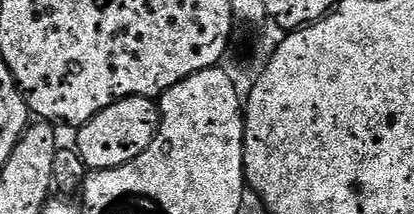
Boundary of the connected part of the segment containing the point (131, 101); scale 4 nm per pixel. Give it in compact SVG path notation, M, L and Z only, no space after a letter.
M132 95L129 99L120 99L79 128L76 132L77 151L89 171L106 171L118 167L139 157L139 153L149 148L151 141L157 136L158 122L159 107L152 98Z

